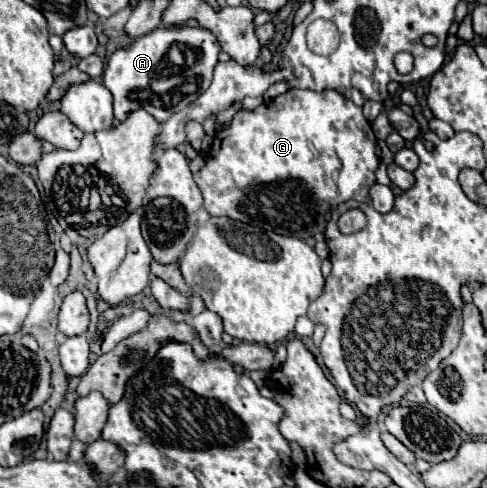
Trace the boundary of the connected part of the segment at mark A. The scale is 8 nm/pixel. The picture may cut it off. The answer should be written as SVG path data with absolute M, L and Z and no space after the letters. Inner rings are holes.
M157 28L135 42L131 42L125 48L119 48L113 52L107 60L107 68L103 72L103 84L109 88L109 92L115 98L113 110L115 110L115 120L123 122L133 110L145 108L159 124L167 122L175 112L183 110L187 104L195 102L201 92L209 88L209 82L213 80L213 68L217 64L221 46L215 40L211 30L205 28ZM173 44L185 44L189 48L201 50L197 62L191 68L183 68L179 74L165 72L163 62L167 62L169 48ZM149 90L149 92L143 92Z

